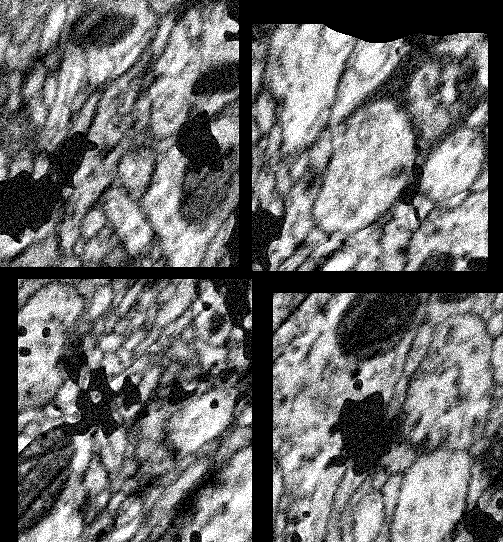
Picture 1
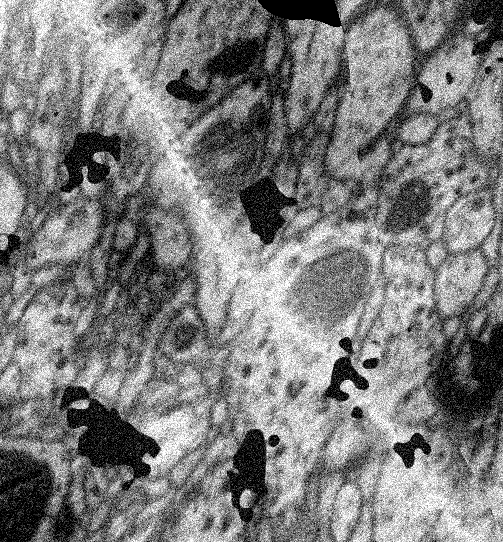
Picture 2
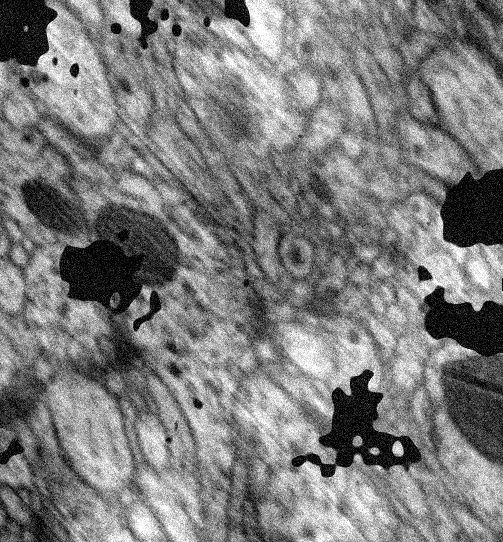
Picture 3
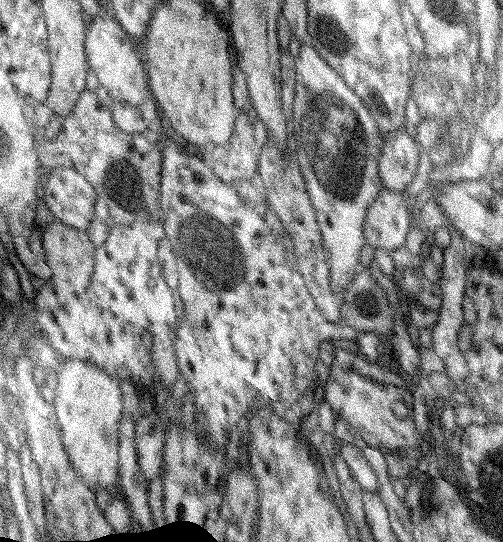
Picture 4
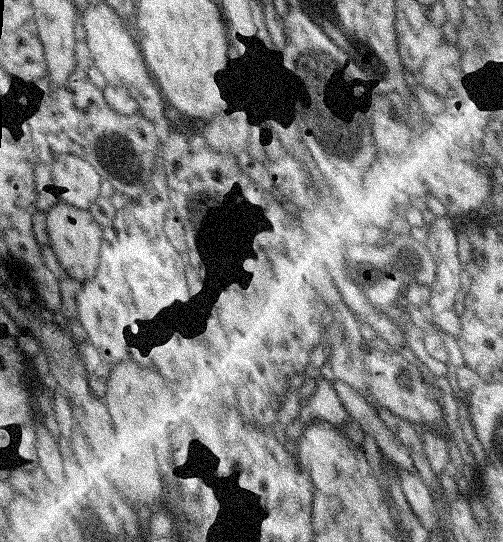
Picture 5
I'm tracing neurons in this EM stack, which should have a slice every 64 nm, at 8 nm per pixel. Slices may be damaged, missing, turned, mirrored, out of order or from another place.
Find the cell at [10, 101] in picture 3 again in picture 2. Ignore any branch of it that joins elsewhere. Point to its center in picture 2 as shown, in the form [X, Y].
[416, 129]

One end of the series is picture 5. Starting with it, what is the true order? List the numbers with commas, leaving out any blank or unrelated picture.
5, 4, 2, 1, 3

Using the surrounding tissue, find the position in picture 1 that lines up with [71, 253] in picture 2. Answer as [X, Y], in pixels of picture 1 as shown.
[39, 242]

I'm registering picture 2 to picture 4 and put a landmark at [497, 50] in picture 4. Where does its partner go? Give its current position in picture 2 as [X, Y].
[88, 66]

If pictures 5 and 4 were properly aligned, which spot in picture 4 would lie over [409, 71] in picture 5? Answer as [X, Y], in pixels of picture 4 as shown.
[415, 118]

